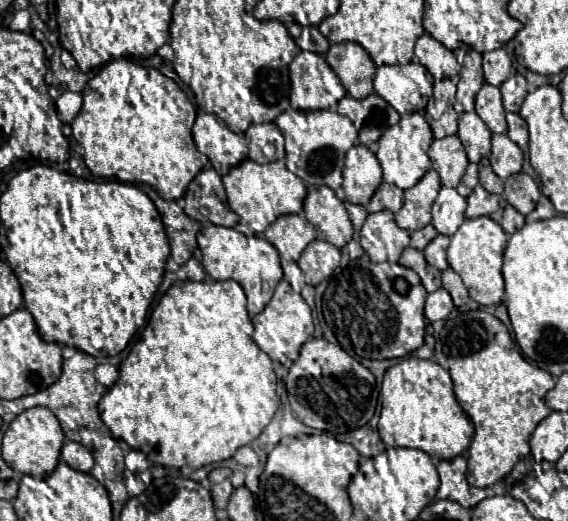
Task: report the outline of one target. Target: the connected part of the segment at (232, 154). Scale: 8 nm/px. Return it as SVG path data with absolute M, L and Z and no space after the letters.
M211 113L197 115L193 139L197 149L209 157L219 175L227 175L229 169L247 159L245 137L227 129L227 125Z

